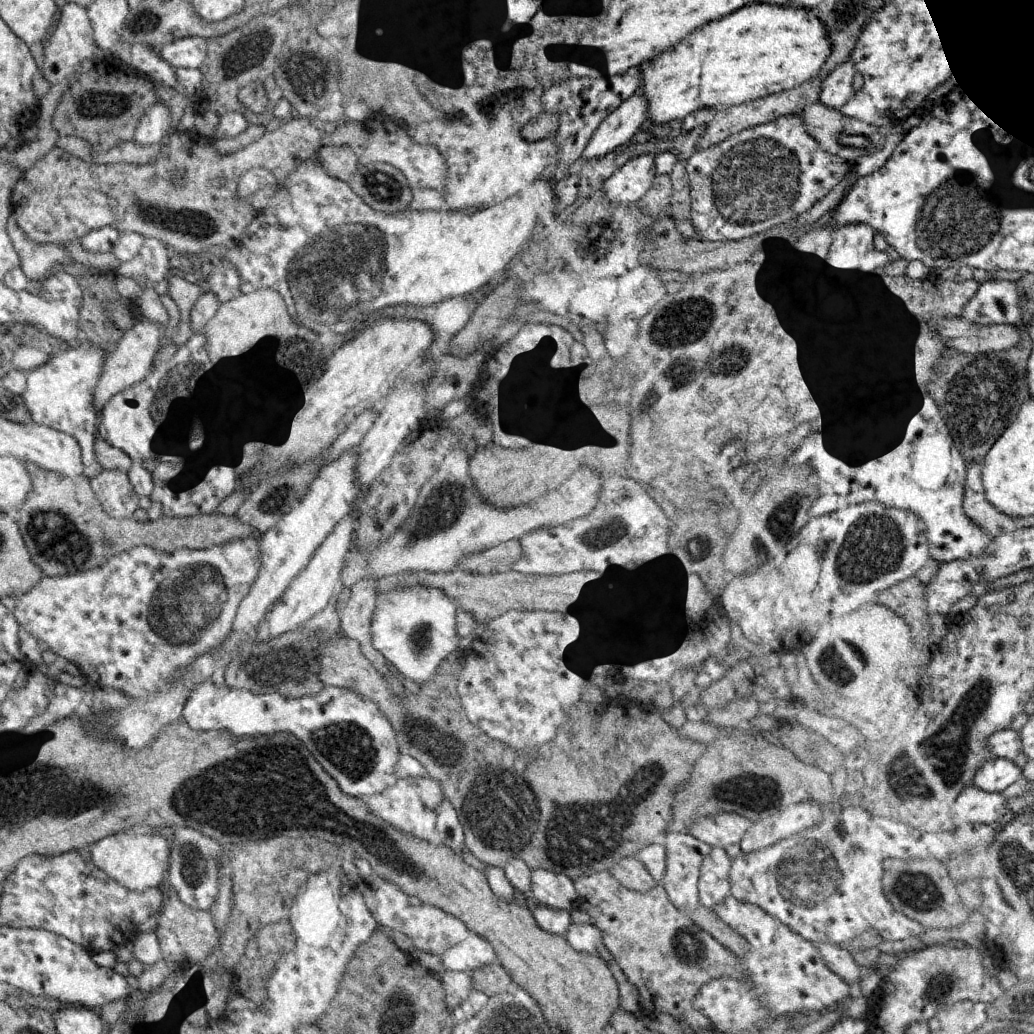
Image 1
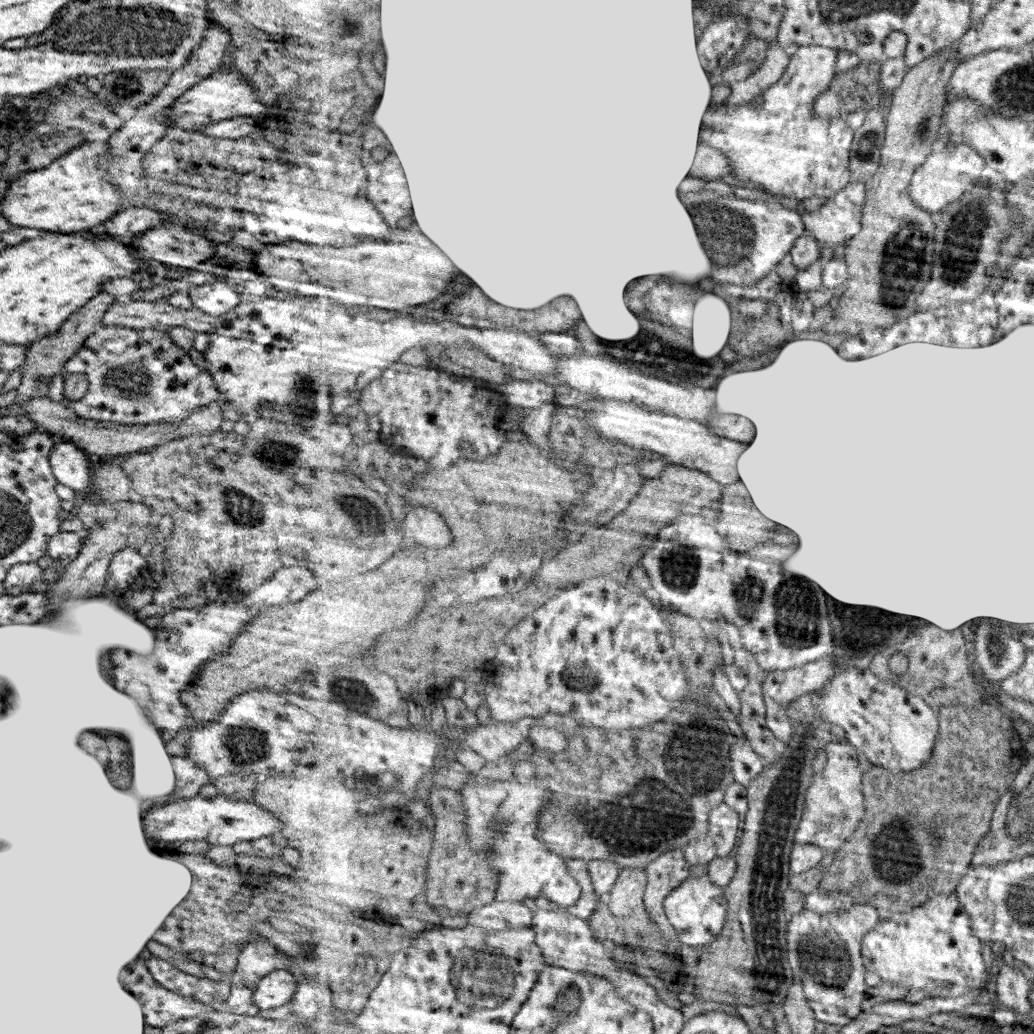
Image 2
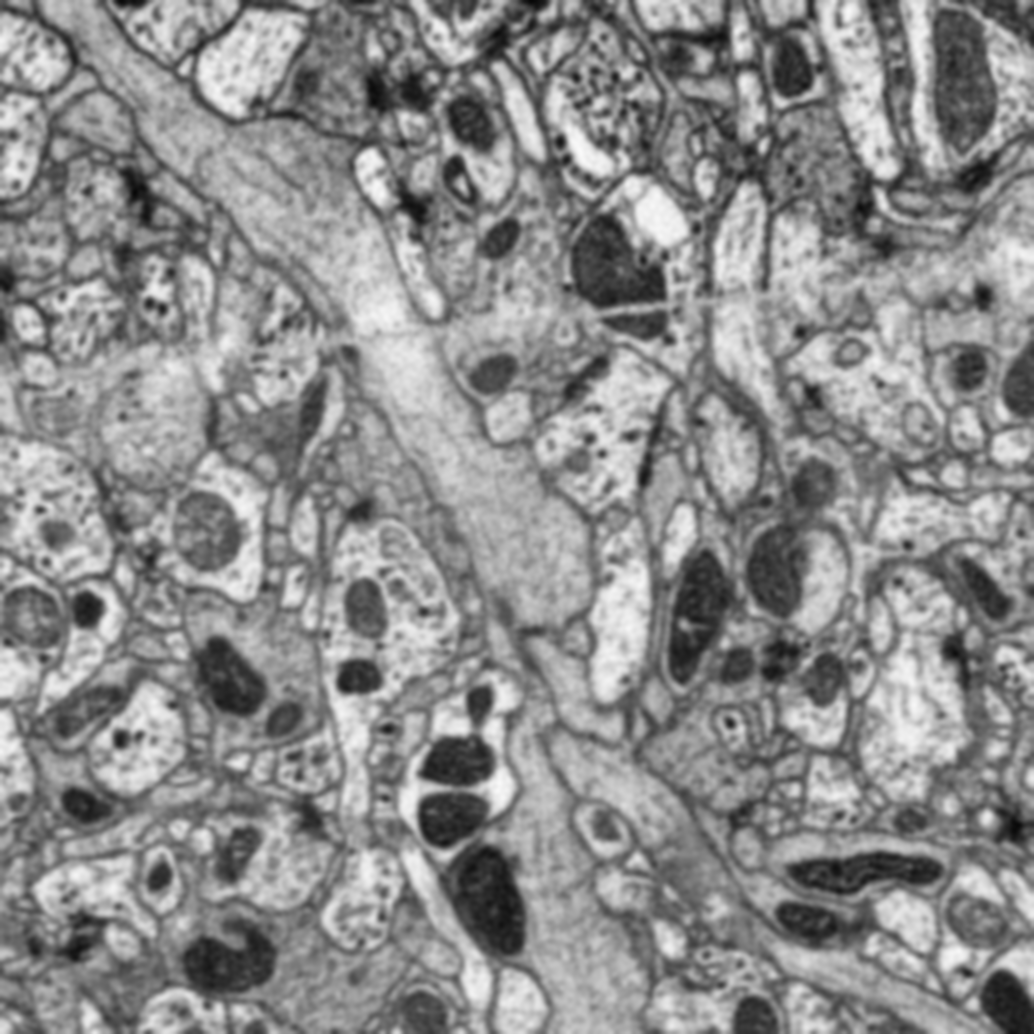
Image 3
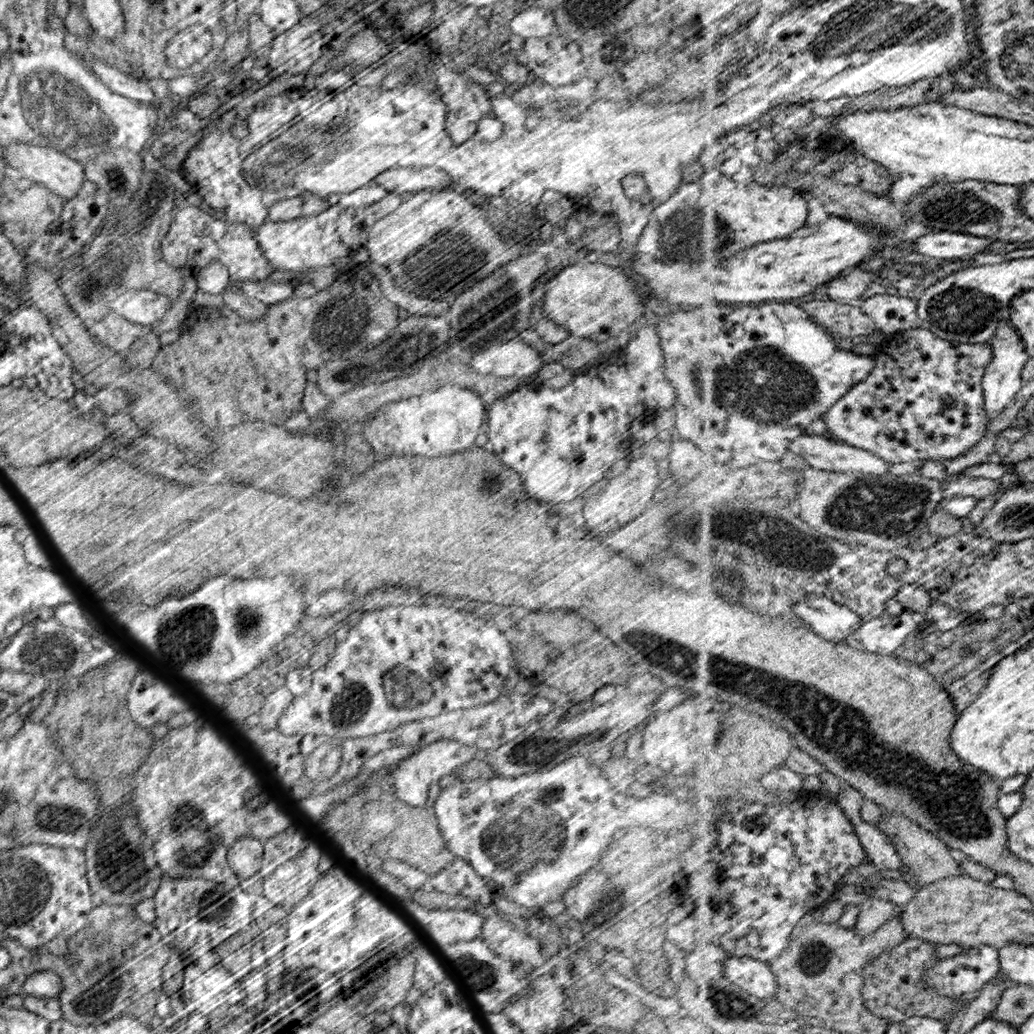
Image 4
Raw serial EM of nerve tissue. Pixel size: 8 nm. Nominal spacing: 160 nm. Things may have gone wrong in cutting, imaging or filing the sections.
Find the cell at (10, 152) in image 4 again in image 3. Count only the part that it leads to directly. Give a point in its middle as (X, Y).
(912, 920)

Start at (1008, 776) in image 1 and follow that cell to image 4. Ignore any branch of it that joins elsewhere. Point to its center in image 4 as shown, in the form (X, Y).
(753, 977)

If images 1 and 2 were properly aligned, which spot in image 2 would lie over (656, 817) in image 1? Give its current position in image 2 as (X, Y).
(572, 843)

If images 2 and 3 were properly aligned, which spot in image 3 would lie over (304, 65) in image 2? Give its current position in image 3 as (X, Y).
(943, 256)

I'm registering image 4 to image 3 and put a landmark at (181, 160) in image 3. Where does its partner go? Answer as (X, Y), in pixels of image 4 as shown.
(902, 816)

